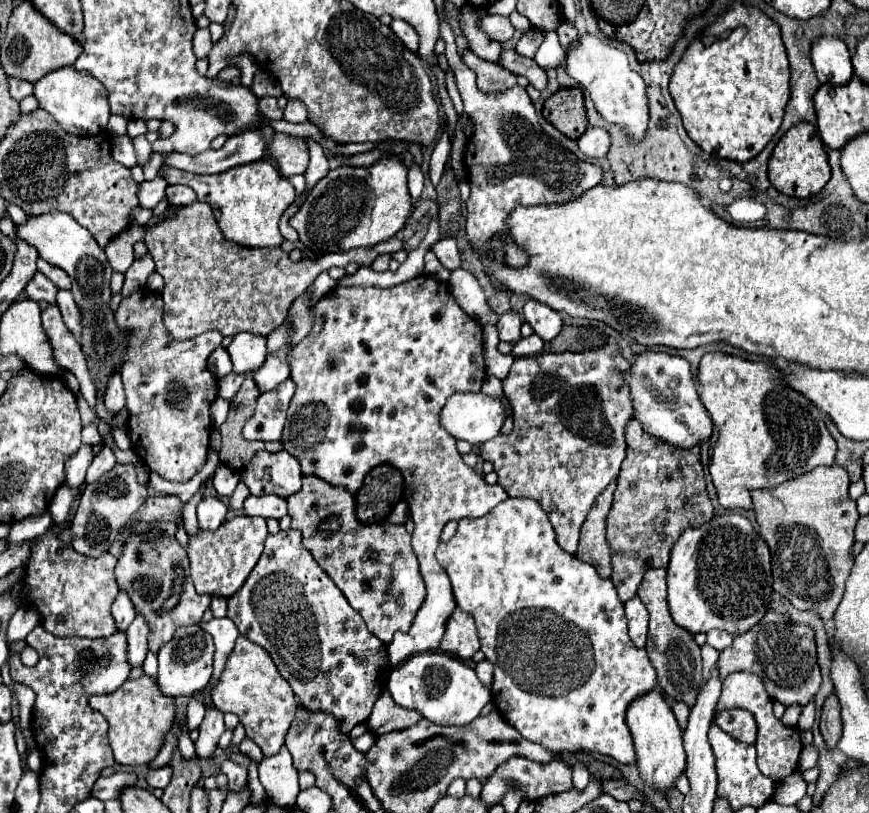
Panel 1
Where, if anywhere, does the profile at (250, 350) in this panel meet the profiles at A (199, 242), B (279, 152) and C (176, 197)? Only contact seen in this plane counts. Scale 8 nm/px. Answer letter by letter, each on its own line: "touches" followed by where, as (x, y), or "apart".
A: touches (251, 332)
B: apart
C: apart

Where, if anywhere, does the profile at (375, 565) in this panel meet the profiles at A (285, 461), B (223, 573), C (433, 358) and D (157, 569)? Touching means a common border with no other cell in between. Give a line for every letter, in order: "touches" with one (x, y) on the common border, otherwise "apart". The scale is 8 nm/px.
A: touches (298, 490)
B: apart
C: touches (424, 589)
D: apart

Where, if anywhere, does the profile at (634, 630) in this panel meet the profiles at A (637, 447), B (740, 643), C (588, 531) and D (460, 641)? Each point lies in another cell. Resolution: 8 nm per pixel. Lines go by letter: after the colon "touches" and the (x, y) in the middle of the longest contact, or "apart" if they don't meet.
A: touches (629, 599)
B: apart
C: apart
D: apart

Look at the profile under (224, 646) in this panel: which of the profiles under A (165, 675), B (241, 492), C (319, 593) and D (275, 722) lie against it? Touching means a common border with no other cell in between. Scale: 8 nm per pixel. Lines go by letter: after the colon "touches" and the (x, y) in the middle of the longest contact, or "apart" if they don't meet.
A: touches (213, 651)
B: apart
C: touches (234, 623)
D: touches (225, 663)

